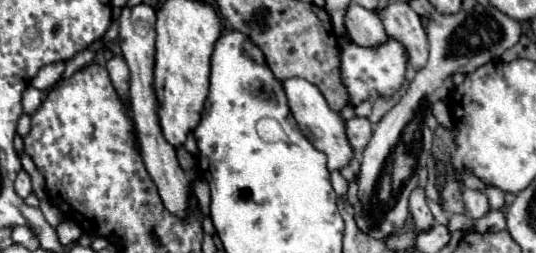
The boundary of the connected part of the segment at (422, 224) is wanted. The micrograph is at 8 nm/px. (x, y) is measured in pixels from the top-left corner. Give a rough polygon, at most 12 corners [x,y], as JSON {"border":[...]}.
{"border":[[424,188],[410,195],[410,213],[420,231],[434,225]]}

